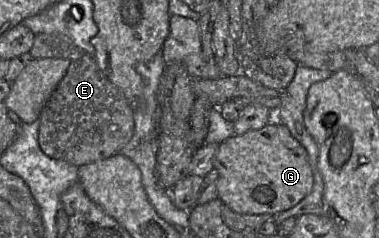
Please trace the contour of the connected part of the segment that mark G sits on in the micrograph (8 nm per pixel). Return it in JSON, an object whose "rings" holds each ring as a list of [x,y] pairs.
{"rings":[[[278,120],[221,142],[213,158],[213,168],[219,174],[218,198],[239,214],[279,214],[307,197],[314,184],[306,149]]]}

